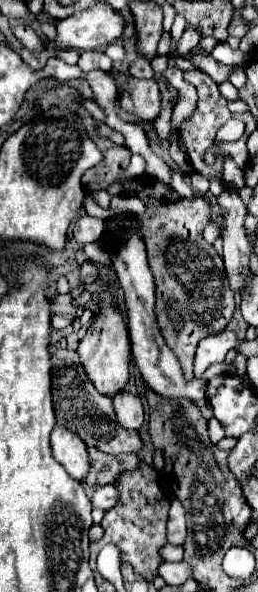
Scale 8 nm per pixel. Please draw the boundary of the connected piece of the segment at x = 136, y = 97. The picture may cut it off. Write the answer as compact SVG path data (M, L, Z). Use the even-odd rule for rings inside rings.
M114 75L114 81L122 89L120 105L136 115L144 123L154 123L162 109L162 95L154 79L132 79L130 75Z

